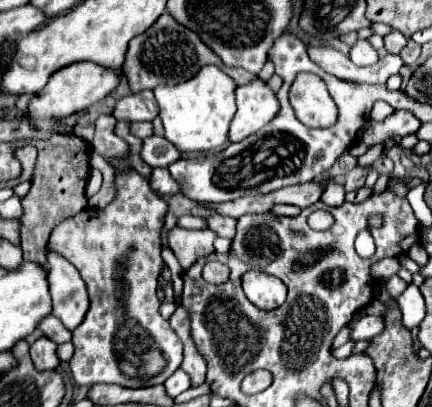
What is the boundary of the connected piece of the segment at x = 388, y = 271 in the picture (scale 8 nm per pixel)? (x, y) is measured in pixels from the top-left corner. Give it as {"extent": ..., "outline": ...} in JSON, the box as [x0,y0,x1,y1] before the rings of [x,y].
{"extent":[371,257,401,282],"outline":[[[398,257],[383,258],[383,260],[375,262],[375,266],[371,266],[371,274],[379,282],[387,282],[399,270],[401,270],[401,266],[399,266]]]}

